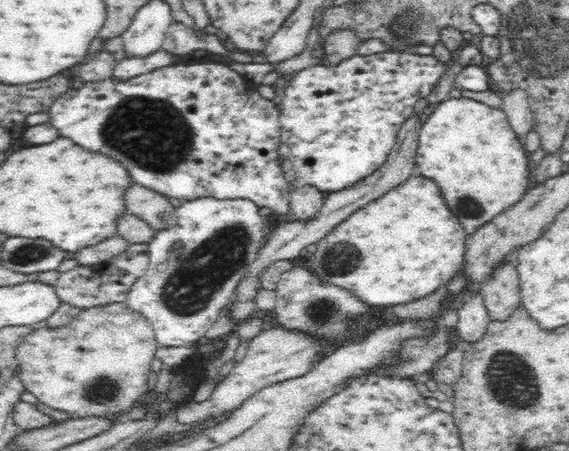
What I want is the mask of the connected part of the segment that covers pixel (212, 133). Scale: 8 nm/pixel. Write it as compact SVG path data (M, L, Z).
M194 63L194 65L171 65L154 69L152 72L138 75L127 81L120 81L110 77L102 82L86 83L80 89L73 88L66 93L59 95L52 103L49 113L49 123L58 129L62 137L70 137L76 145L88 149L88 151L98 151L104 155L112 155L112 159L124 163L128 169L133 182L147 189L156 191L161 195L174 197L180 201L190 201L192 199L212 197L214 199L249 199L258 207L269 207L276 213L290 213L291 190L289 183L284 178L281 168L281 159L278 155L280 147L279 109L277 101L266 99L256 92L253 83L234 83L226 79L212 79L212 73L208 71L208 65L204 63Z

